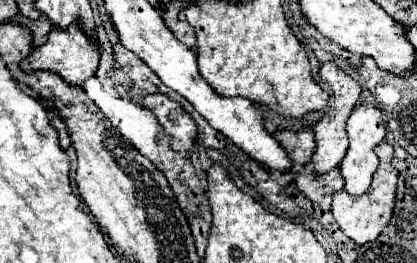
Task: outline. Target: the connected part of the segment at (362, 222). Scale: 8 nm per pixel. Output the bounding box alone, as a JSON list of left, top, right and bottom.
[330,143,398,245]

